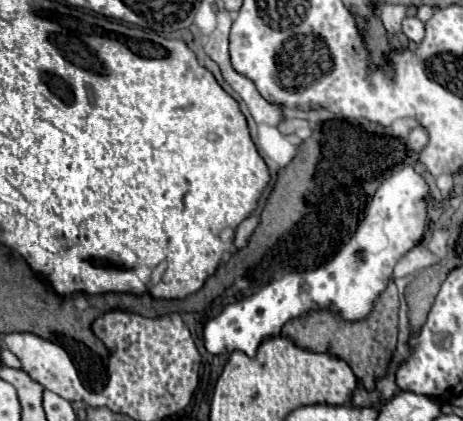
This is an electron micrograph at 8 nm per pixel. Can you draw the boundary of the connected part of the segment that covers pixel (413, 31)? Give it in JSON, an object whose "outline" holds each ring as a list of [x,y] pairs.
{"outline":[[[406,17],[406,19],[402,21],[402,31],[404,31],[404,35],[406,35],[410,41],[414,41],[416,45],[422,43],[422,35],[426,33],[424,23],[422,23],[418,17]]]}

